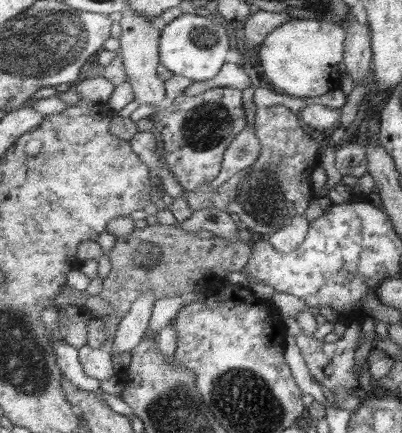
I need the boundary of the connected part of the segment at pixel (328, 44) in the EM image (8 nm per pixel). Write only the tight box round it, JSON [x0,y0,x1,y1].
[260,20,346,98]

